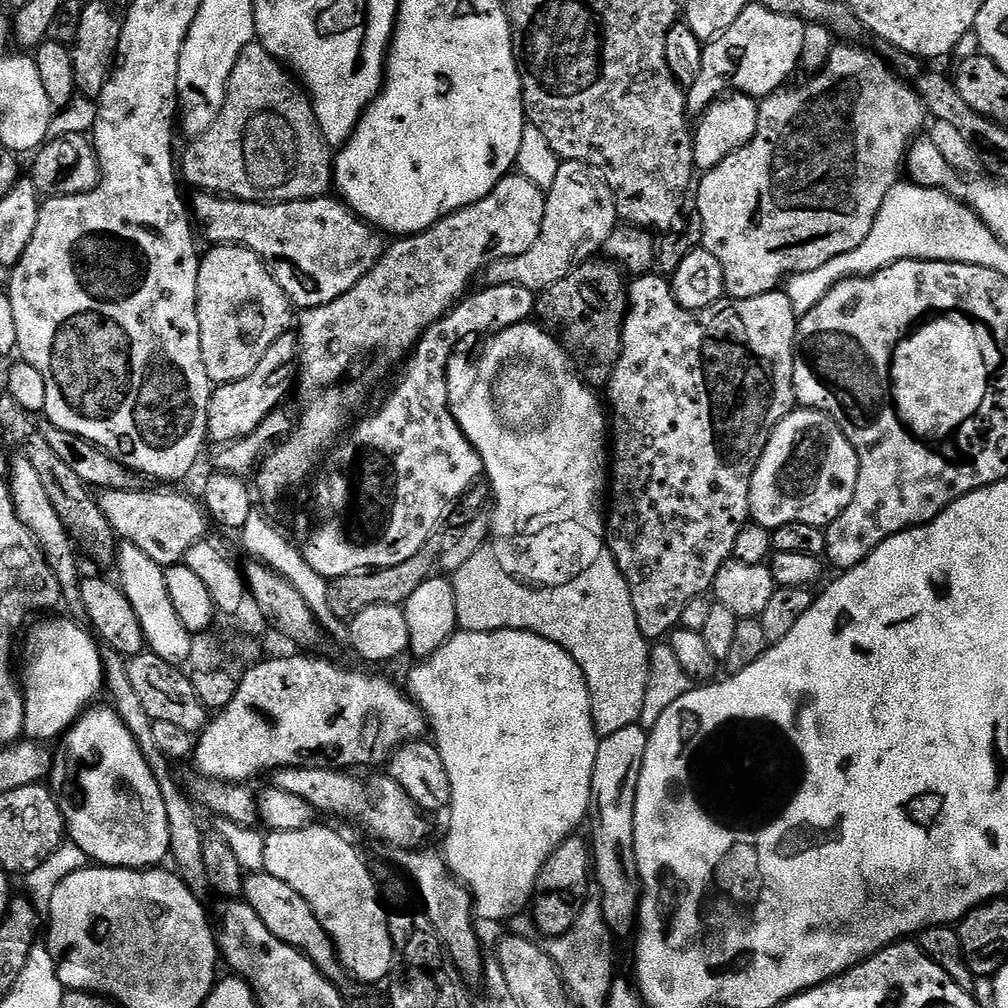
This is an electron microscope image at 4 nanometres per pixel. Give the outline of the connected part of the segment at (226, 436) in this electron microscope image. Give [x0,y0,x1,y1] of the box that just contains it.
[208,331,298,446]

